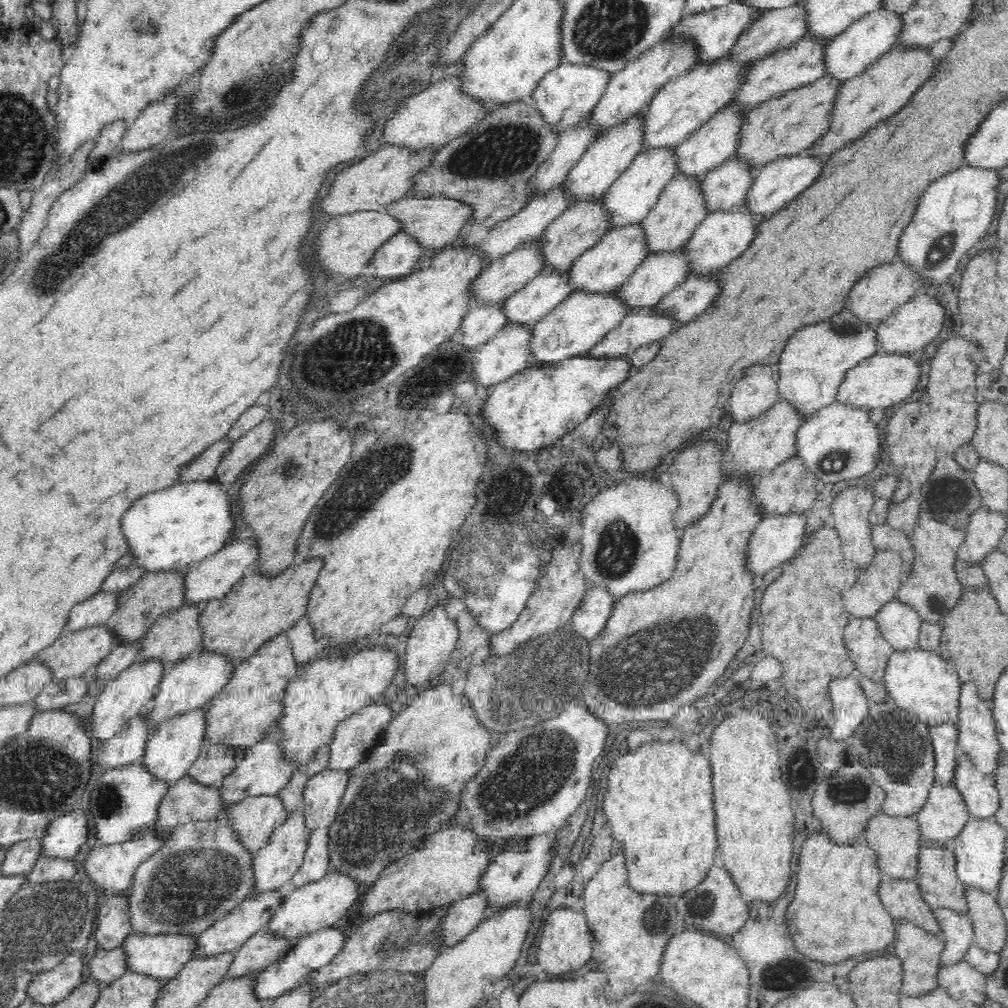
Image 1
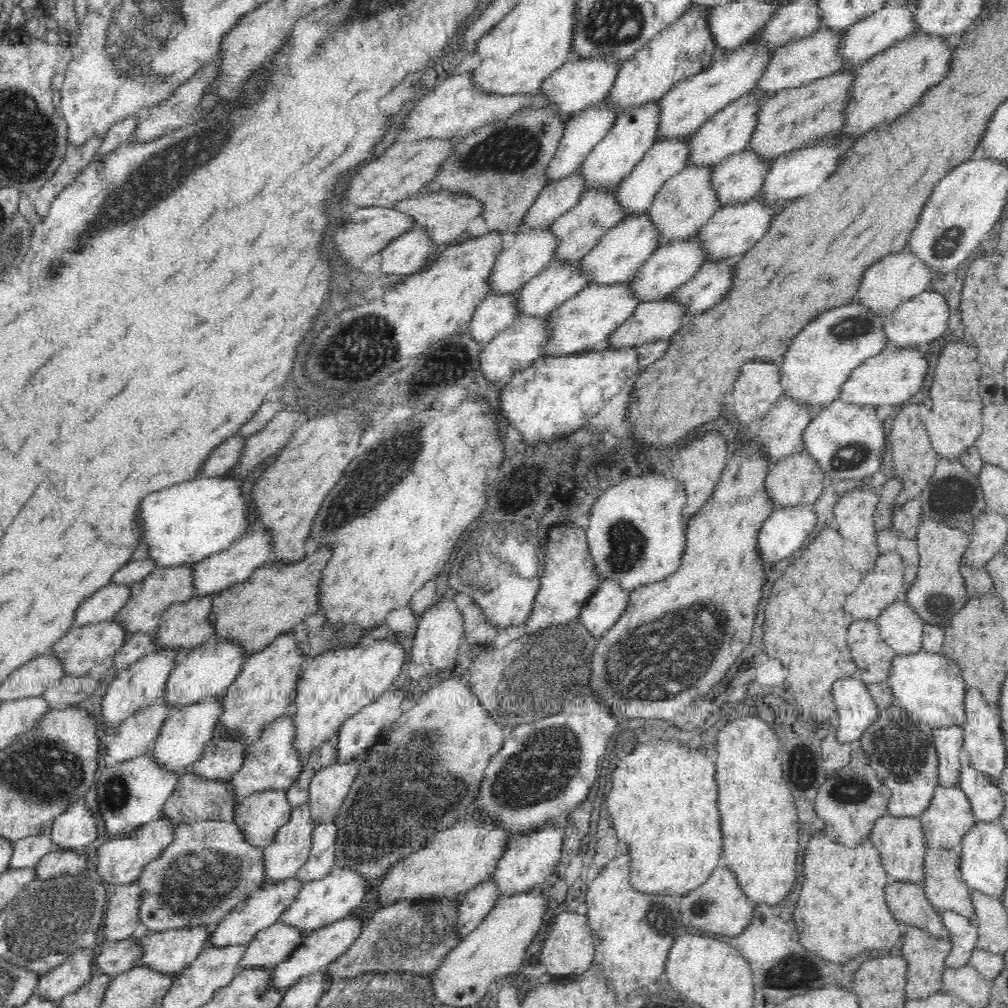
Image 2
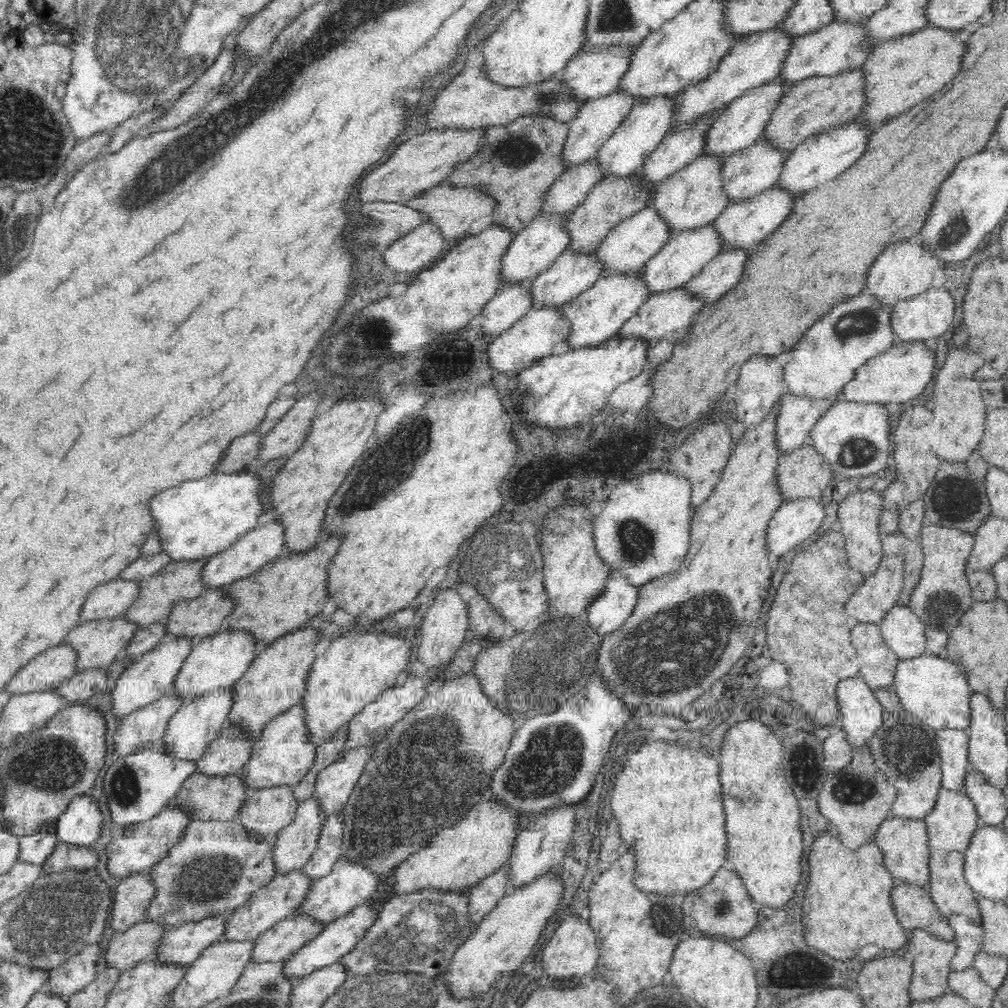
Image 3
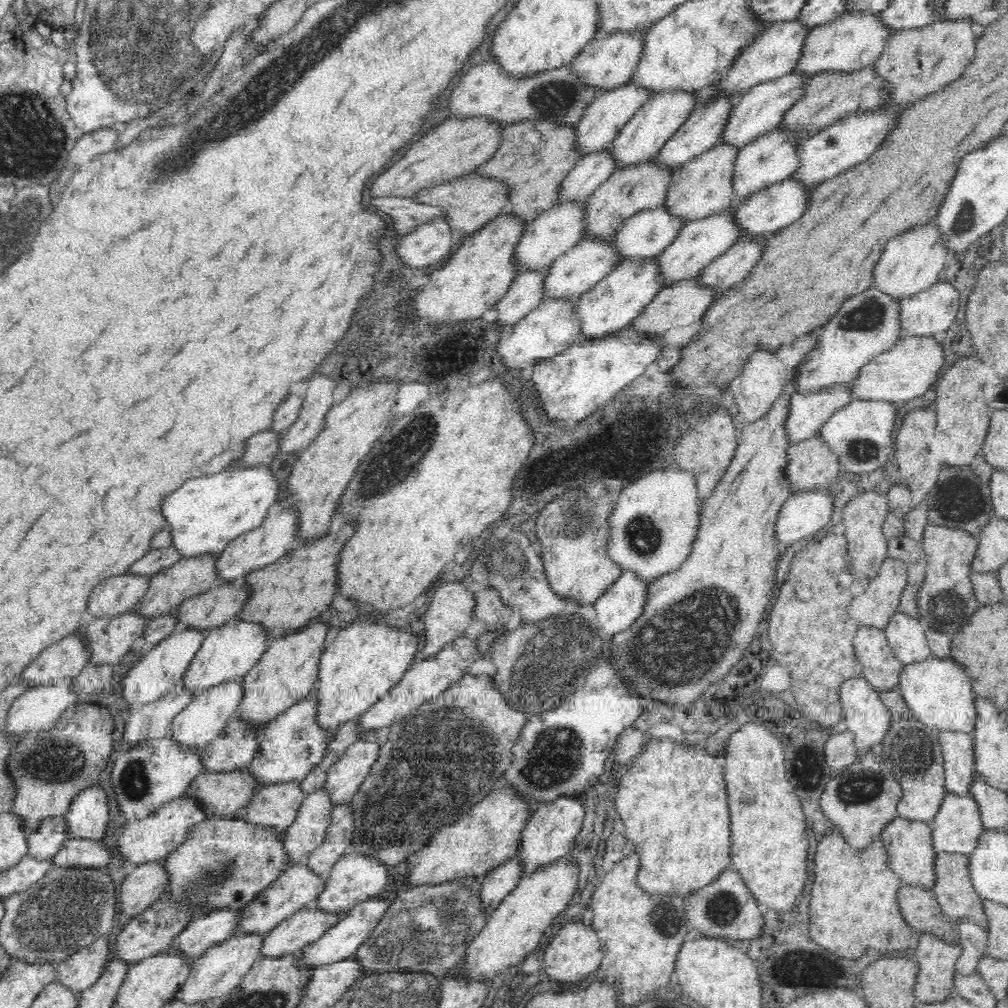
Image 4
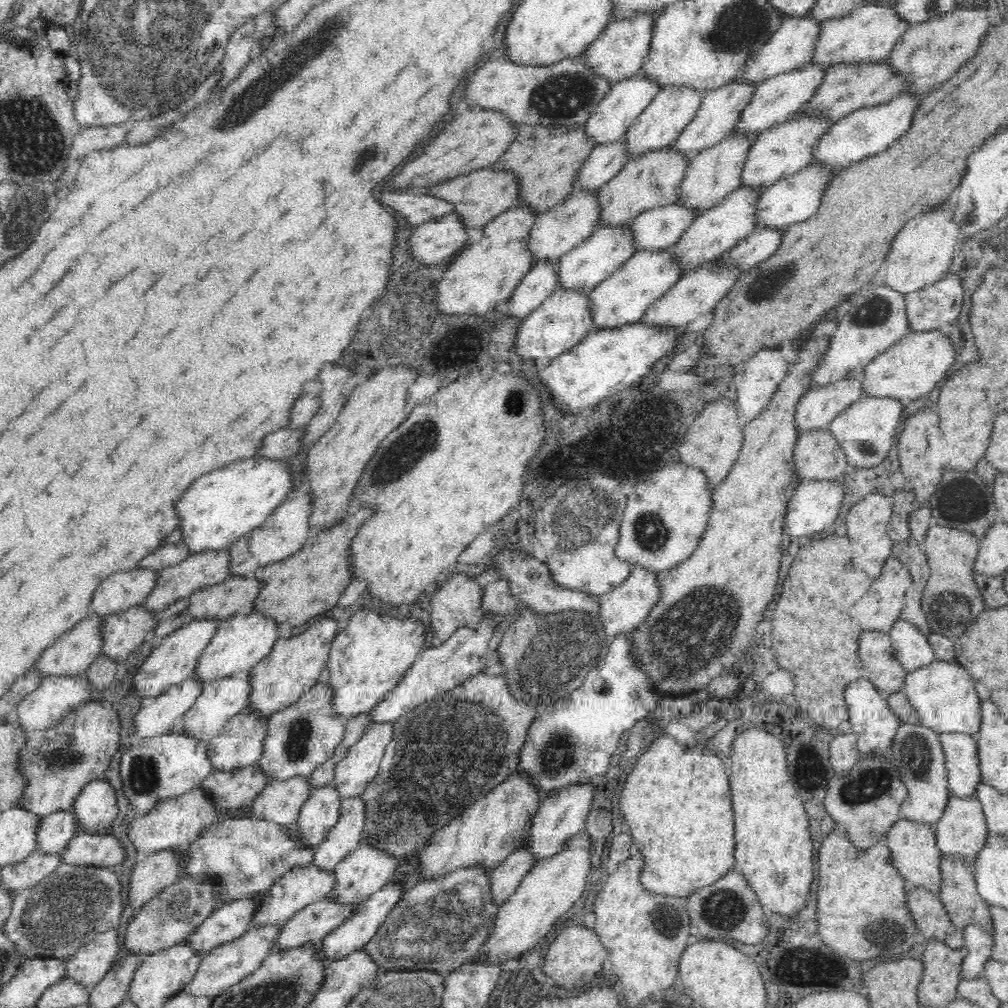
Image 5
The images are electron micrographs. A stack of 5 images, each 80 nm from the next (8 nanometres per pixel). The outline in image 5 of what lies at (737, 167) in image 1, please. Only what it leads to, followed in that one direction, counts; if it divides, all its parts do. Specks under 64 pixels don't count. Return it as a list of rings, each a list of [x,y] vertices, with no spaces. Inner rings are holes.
[[[792,115],[786,122],[755,136],[748,147],[744,166],[741,167],[740,188],[762,190],[810,166],[813,153],[811,148],[817,143],[817,138],[831,126],[832,122],[821,118]]]

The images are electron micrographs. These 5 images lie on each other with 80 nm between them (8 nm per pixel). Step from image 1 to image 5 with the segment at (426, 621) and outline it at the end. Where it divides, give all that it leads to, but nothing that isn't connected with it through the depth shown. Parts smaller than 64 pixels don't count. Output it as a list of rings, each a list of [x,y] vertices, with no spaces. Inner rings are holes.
[[[464,573],[454,574],[443,585],[435,587],[434,595],[431,596],[426,605],[430,609],[430,630],[433,635],[433,646],[447,642],[456,630],[466,627],[470,620],[478,616],[479,606],[481,605],[482,587],[476,582],[474,577],[466,576]]]

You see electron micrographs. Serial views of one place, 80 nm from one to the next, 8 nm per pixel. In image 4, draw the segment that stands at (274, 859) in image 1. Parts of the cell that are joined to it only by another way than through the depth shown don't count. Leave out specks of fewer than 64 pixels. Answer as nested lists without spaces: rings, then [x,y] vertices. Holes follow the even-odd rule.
[[[318,790],[312,792],[312,794],[305,795],[292,824],[288,825],[288,828],[280,836],[281,848],[283,848],[285,860],[287,860],[290,867],[292,865],[305,864],[309,854],[315,848],[318,848],[324,840],[333,804],[329,804],[325,792],[321,791]]]

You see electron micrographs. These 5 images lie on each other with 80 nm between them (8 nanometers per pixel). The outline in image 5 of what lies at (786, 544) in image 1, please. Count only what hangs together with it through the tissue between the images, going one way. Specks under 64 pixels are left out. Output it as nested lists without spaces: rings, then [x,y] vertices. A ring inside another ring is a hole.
[[[841,480],[799,482],[786,505],[782,525],[784,536],[806,541],[808,539],[812,540],[813,536],[824,529],[833,529],[843,500],[844,485]]]

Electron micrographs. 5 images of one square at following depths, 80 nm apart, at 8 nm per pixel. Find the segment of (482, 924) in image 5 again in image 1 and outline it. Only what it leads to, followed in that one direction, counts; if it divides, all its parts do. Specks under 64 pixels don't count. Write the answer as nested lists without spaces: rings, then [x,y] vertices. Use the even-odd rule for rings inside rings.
[[[436,910],[432,914],[415,916],[405,913],[380,913],[360,924],[350,936],[343,941],[340,952],[332,957],[328,964],[314,969],[306,979],[309,988],[317,994],[321,989],[328,988],[332,982],[349,974],[356,974],[356,978],[367,977],[373,972],[402,972],[418,975],[431,964],[433,957],[438,954],[433,952],[430,945],[432,936],[436,936],[439,922],[444,918],[445,910]]]

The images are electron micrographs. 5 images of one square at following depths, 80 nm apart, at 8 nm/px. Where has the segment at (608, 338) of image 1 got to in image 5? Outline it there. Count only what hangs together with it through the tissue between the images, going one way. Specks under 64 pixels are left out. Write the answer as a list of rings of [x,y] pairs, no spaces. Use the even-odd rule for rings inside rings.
[[[716,259],[706,262],[698,266],[692,274],[679,278],[667,291],[664,291],[659,300],[648,306],[648,310],[639,318],[639,323],[660,329],[677,328],[686,326],[702,314],[710,314],[740,276],[735,270],[719,270],[715,266],[716,263]]]

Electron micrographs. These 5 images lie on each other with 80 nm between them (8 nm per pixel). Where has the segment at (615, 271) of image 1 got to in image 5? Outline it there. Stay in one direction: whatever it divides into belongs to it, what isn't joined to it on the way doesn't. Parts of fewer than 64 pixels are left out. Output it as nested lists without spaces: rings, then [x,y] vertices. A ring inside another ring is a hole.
[[[676,204],[641,212],[628,225],[635,252],[671,248],[692,224],[694,217],[696,214]]]

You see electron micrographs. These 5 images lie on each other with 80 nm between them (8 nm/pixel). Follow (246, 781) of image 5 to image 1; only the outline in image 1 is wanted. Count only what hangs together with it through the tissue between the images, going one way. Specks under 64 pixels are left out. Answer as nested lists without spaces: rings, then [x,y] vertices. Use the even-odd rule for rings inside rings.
[[[186,774],[185,778],[168,787],[168,792],[163,795],[158,803],[155,821],[146,827],[144,831],[150,832],[158,840],[160,840],[160,838],[167,840],[171,830],[174,829],[175,826],[198,821],[225,821],[226,808],[221,804],[219,794],[220,790],[218,788],[197,784]]]

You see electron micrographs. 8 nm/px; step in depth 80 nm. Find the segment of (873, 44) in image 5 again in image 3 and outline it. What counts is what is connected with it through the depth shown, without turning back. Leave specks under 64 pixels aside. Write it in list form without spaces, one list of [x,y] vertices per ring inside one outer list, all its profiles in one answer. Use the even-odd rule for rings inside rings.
[[[833,20],[812,34],[795,37],[789,44],[772,81],[789,87],[807,78],[831,77],[852,68],[861,68],[870,51],[863,42],[862,22],[850,24]]]

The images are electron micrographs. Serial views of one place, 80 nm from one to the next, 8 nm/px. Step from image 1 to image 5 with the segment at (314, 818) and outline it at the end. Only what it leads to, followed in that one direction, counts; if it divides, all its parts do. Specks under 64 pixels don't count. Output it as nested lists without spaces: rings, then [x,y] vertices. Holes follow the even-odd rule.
[[[392,724],[368,725],[360,740],[350,746],[346,756],[335,764],[330,786],[334,786],[342,800],[362,794],[370,779],[374,778],[392,735]]]

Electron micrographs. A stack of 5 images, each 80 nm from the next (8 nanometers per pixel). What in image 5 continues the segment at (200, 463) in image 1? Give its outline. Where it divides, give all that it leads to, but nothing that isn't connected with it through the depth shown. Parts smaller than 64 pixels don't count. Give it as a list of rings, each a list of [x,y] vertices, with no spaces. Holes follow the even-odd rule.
[[[301,429],[276,430],[272,434],[266,434],[260,440],[260,448],[256,452],[256,458],[262,458],[262,460],[287,460],[290,456],[296,456],[303,448],[297,442],[300,435]]]

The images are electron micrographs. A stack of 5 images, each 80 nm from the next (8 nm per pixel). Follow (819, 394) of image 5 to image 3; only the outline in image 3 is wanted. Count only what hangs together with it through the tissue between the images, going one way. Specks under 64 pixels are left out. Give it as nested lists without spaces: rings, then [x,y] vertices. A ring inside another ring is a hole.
[[[782,393],[771,412],[775,413],[773,436],[779,454],[810,446],[809,430],[833,402],[834,398],[812,400]]]

